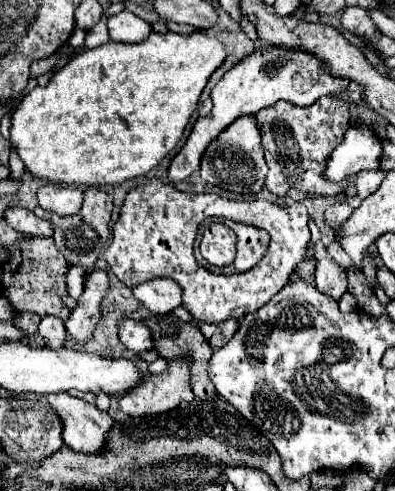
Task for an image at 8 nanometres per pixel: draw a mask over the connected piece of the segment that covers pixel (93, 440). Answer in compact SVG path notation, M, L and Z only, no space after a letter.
M69 393L37 395L45 399L63 421L63 441L79 453L101 453L107 449L107 435L113 427L109 413L99 411L95 405L77 399Z

